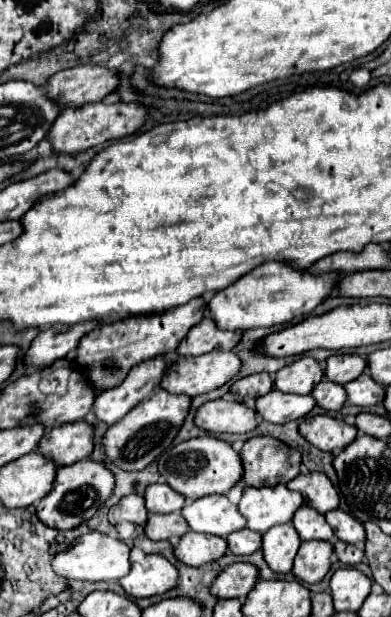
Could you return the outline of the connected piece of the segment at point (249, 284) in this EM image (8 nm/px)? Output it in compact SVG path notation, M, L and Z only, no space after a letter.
M264 261L252 271L244 273L226 289L218 291L206 311L218 329L226 331L246 331L254 327L274 327L284 325L296 317L310 315L316 305L320 305L328 295L332 295L336 277L304 277L304 271L288 269L278 261Z

